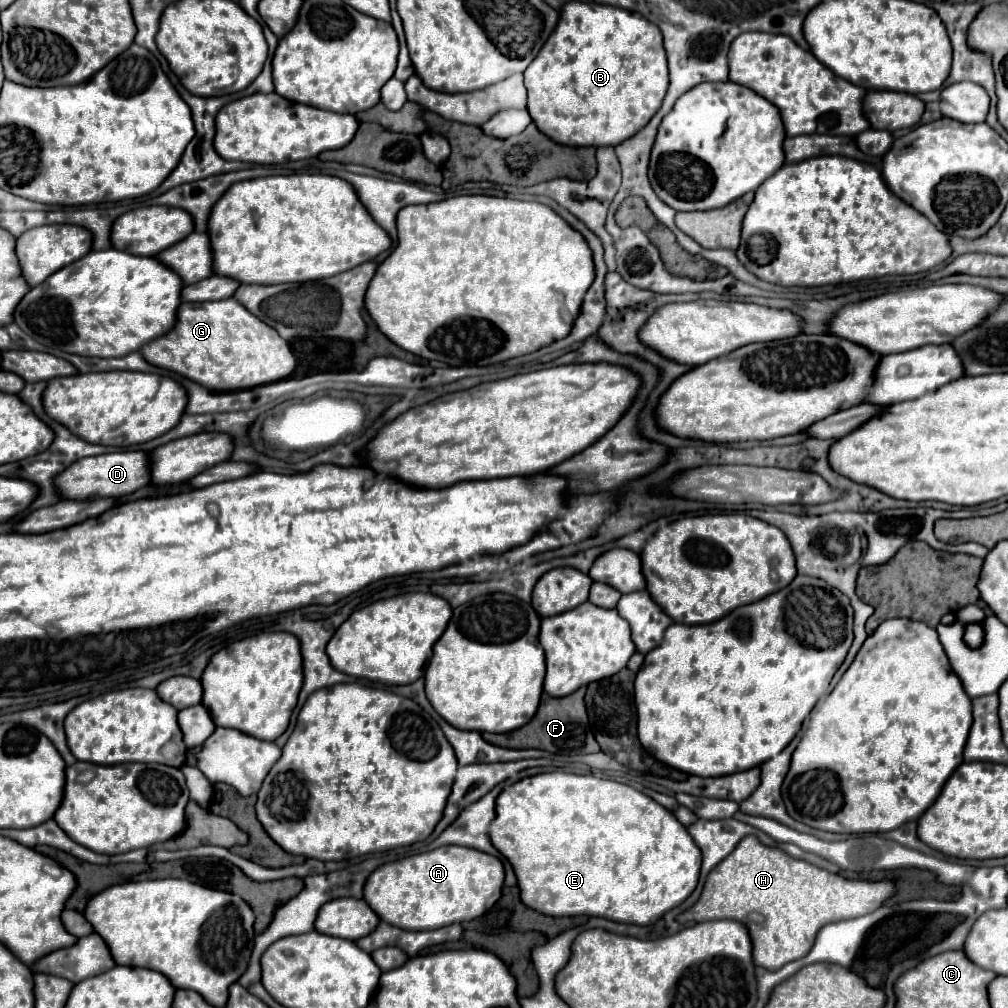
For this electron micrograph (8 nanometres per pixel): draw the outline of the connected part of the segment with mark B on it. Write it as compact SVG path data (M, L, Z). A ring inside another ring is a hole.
M567 3L561 9L561 19L557 23L557 27L553 29L553 35L549 35L549 39L545 41L545 47L541 47L541 51L537 53L537 59L533 59L533 63L525 69L525 87L527 87L527 111L533 119L533 123L537 125L537 129L545 135L549 135L549 139L553 139L559 145L569 145L569 147L599 147L599 145L617 145L629 137L633 137L637 131L641 131L649 119L657 113L657 109L663 103L663 97L667 93L669 87L669 71L667 71L667 57L665 57L665 49L663 49L663 37L661 31L649 23L643 15L631 13L627 9L619 9L619 7L611 7L611 5L599 5L599 3Z

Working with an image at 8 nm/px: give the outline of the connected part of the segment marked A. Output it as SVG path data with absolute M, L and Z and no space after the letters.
M445 845L377 867L365 881L363 899L385 923L401 929L439 929L459 921L471 921L489 911L501 897L503 863L471 847Z

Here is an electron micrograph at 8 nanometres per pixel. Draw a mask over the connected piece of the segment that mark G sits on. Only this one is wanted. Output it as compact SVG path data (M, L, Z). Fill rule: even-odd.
M235 299L181 303L173 331L141 347L141 355L145 355L155 367L193 379L195 383L219 393L247 389L237 385L257 387L261 383L285 379L297 365L287 341L281 339L275 329L245 311Z

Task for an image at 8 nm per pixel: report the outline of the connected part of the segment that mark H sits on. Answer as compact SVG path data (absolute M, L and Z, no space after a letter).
M747 835L727 859L709 871L699 901L681 913L677 921L741 921L753 941L755 965L773 971L807 955L823 925L867 915L889 899L893 891L895 885L891 881L851 881L807 861L793 859L781 849L765 847L757 837Z

